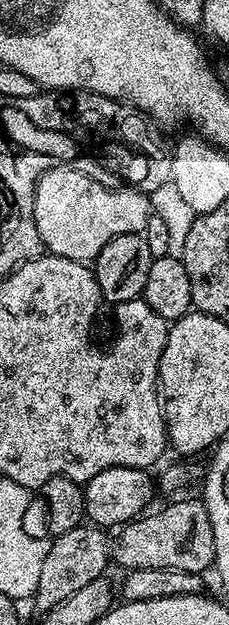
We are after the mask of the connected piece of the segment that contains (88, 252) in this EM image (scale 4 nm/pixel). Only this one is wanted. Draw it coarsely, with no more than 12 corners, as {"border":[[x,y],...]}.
{"border":[[83,170],[36,181],[34,219],[51,254],[92,261],[153,214],[140,189]]}

